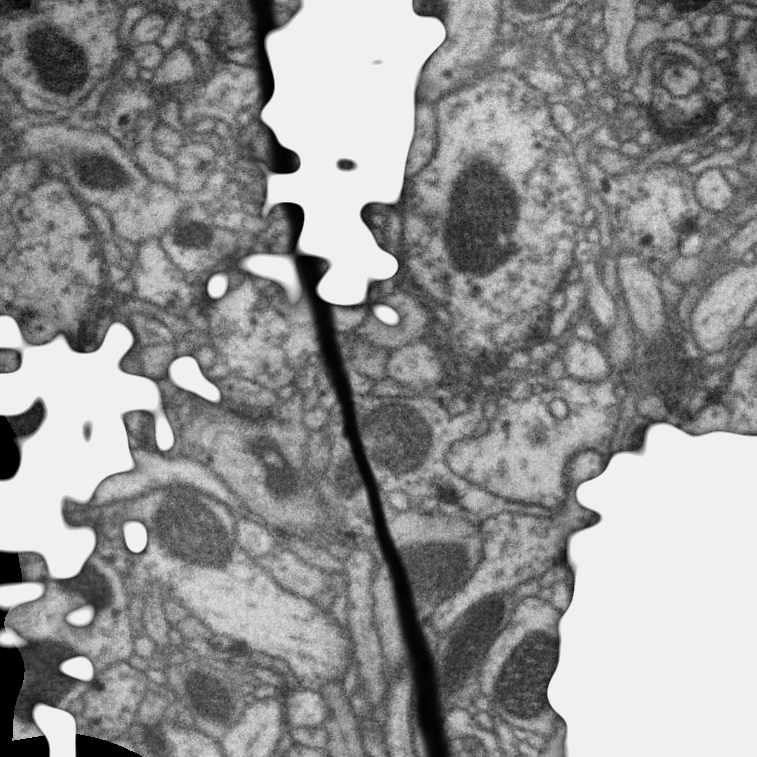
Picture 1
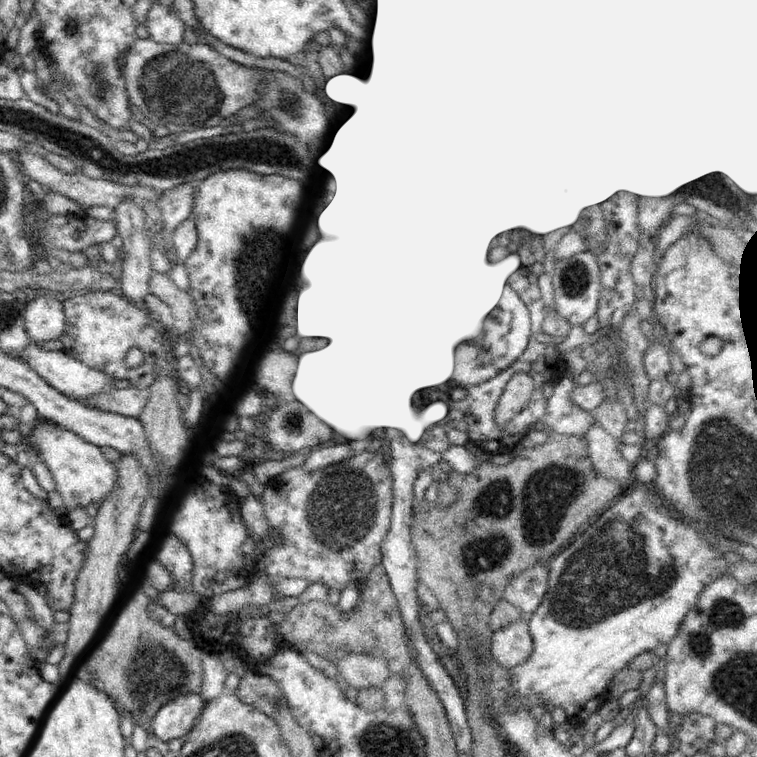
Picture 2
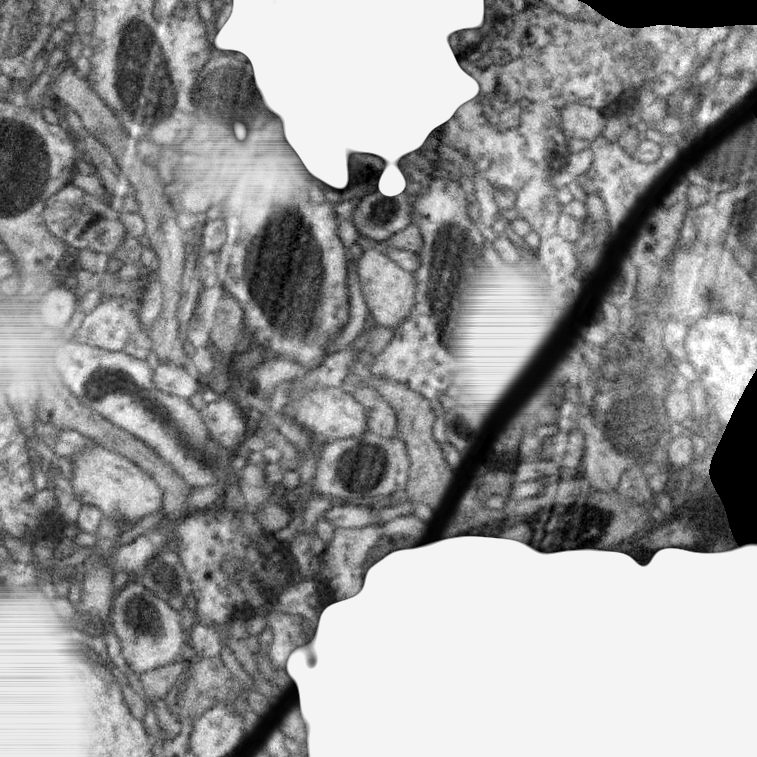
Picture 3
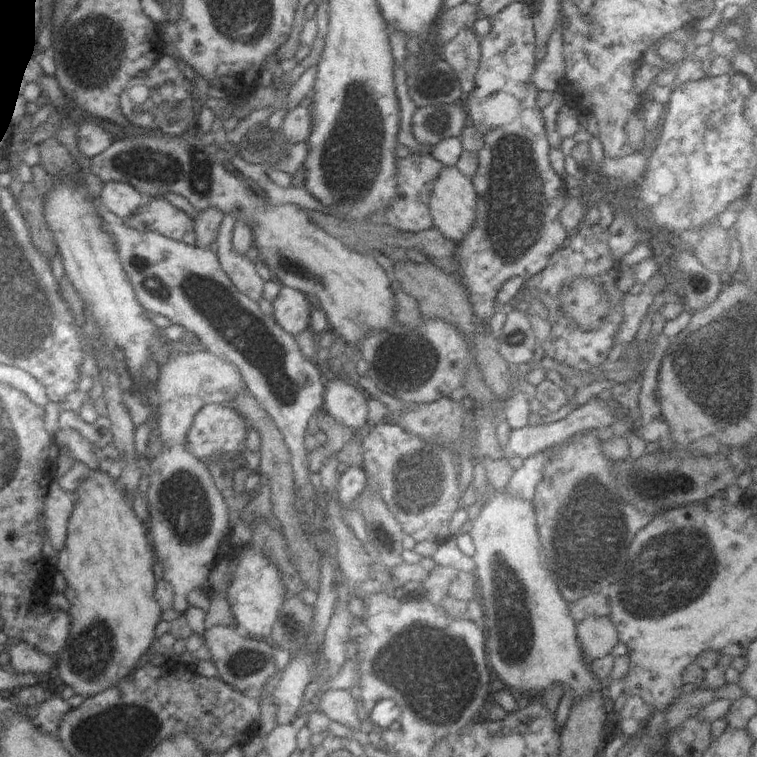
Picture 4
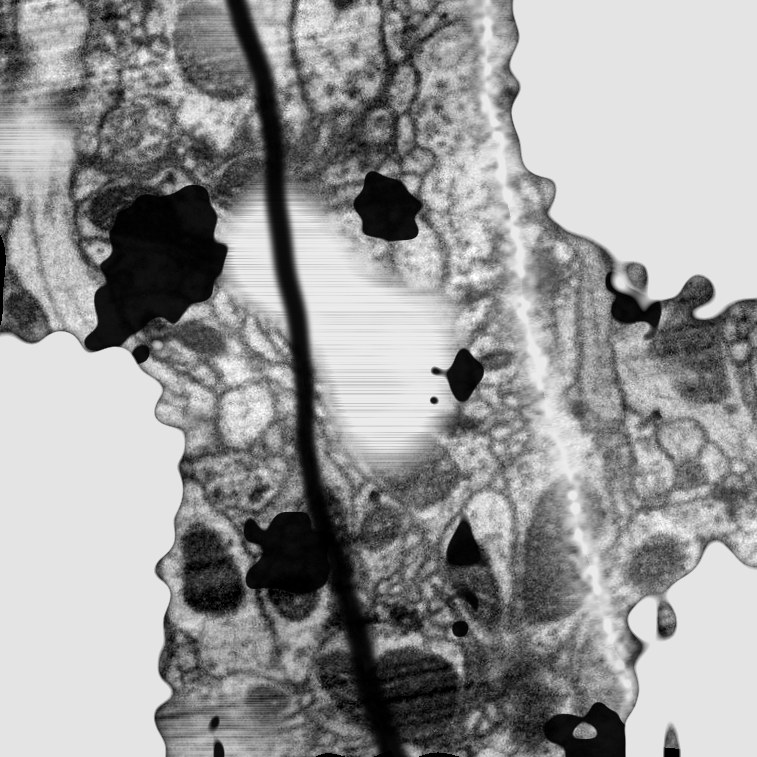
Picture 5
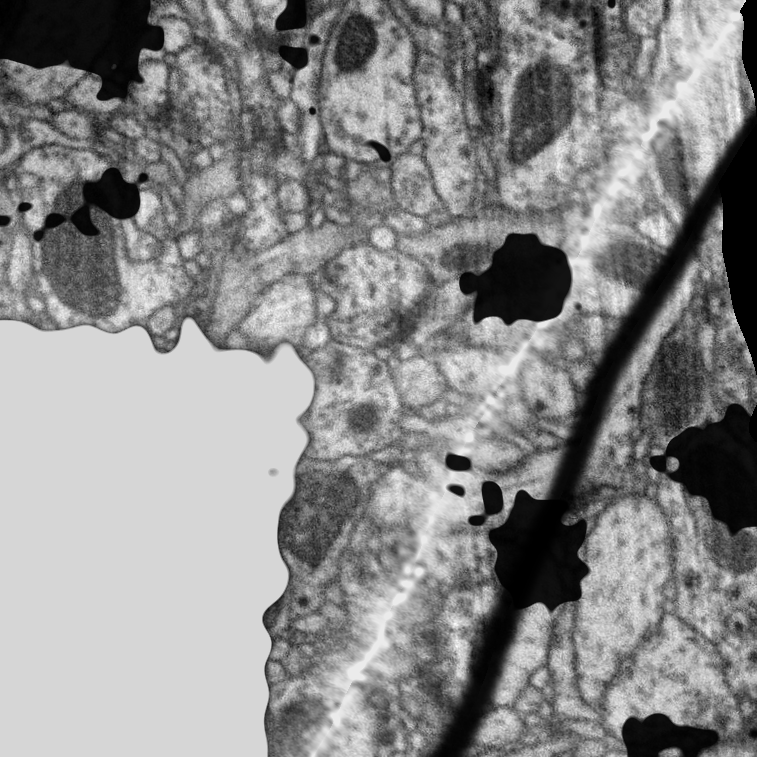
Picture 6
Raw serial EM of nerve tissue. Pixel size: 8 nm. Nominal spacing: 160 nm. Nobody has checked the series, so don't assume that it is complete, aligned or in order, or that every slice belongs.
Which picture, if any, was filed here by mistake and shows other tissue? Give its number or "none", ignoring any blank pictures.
none

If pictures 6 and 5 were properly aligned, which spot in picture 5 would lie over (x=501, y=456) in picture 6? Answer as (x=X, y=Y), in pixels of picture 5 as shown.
(x=266, y=388)

